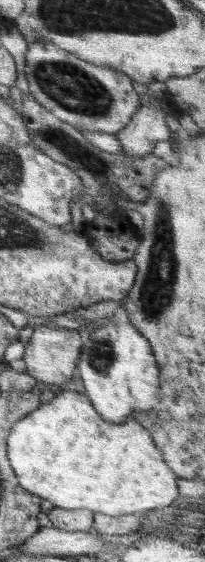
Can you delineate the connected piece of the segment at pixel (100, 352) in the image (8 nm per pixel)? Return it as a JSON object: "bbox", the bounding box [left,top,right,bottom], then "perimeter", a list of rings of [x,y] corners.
{"bbox":[77,316,158,424],"perimeter":[[[116,316],[105,317],[100,326],[89,332],[90,339],[82,343],[77,362],[86,395],[105,421],[120,424],[130,414],[154,409],[158,404],[158,362],[140,330],[129,322],[118,322]]]}

